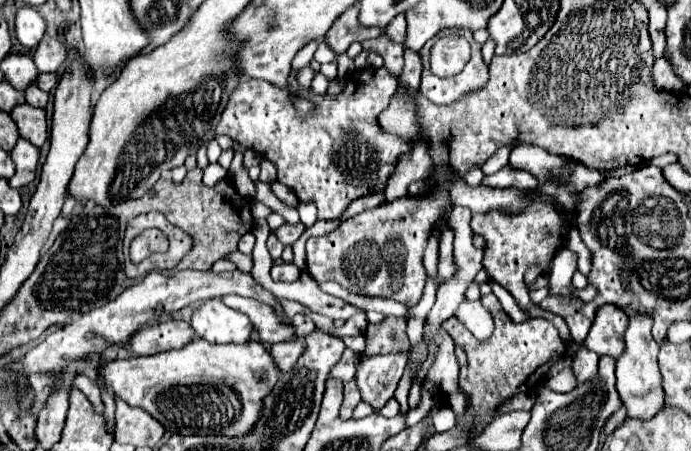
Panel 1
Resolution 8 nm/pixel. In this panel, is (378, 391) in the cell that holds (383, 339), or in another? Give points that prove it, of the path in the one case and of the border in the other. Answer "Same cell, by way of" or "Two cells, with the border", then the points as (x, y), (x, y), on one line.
Two cells, with the border (361, 353), (366, 356), (396, 354), (406, 352), (410, 349), (410, 347)

